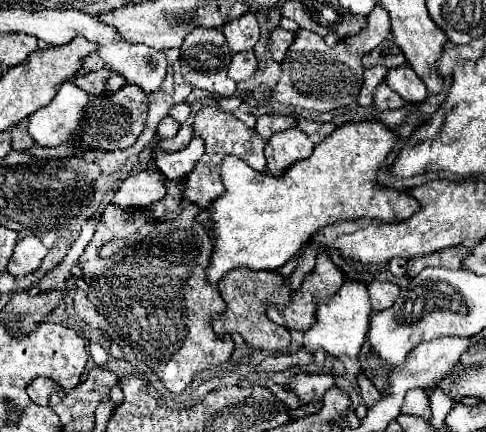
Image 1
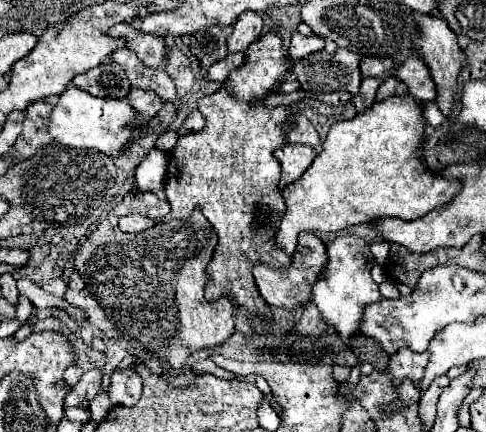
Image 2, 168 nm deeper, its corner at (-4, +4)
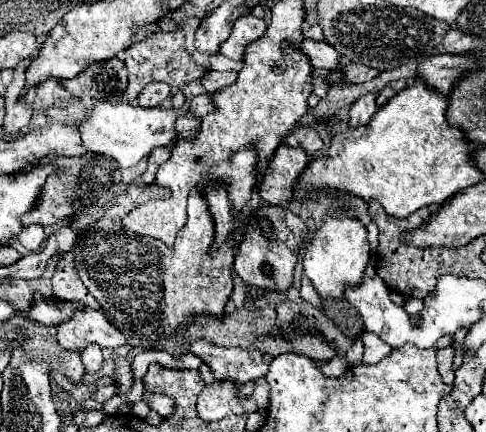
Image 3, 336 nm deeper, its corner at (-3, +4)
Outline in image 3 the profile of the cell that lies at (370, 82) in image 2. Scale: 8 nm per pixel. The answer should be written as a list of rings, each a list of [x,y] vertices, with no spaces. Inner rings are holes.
[[[365,93],[363,97],[359,97],[351,109],[349,109],[349,125],[351,127],[359,127],[359,125],[367,125],[371,121],[371,117],[377,111],[377,103],[375,103],[375,93]]]

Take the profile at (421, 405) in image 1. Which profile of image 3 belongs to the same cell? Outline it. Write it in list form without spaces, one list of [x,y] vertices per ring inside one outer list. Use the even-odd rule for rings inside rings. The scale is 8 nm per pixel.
[[[323,299],[323,311],[329,319],[335,319],[335,325],[351,339],[357,339],[363,331],[363,321],[359,313],[347,301]]]

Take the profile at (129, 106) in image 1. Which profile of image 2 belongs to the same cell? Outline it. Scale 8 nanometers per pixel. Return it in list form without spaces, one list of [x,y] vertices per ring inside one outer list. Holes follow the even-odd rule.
[[[132,89],[128,101],[136,111],[140,111],[140,115],[144,115],[144,119],[152,119],[164,103],[154,91],[146,91],[146,89]]]

